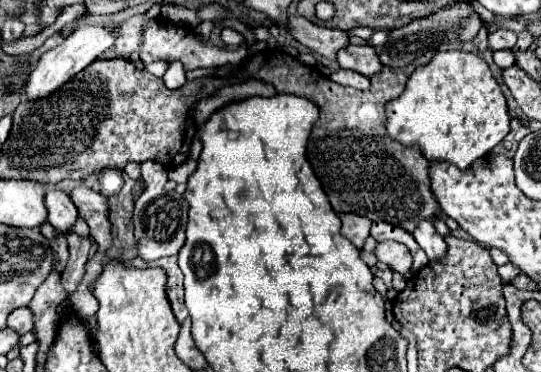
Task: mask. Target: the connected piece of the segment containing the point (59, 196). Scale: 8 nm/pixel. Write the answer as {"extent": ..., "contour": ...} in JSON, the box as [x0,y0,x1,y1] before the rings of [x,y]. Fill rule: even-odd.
{"extent":[46,190,78,232],"contour":[[[64,190],[46,192],[46,210],[48,210],[48,222],[58,232],[66,232],[78,220],[78,210],[72,204],[70,194]]]}

